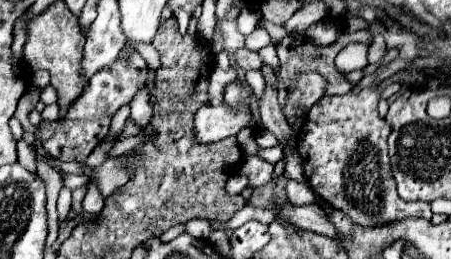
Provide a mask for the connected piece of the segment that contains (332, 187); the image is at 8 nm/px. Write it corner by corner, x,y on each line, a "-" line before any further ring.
368,87
360,93
346,93
342,97
322,97
308,113
306,117
306,123
302,127
302,131
298,133
298,153
300,153
300,159
304,161
304,175
310,183
310,187
314,189
316,195
320,195
324,201
330,203
330,207
338,207
338,211
342,211
344,215
350,217
350,221
354,221
356,225
362,225
362,227
378,227
380,223
392,223
392,221
398,221
398,219
406,219
406,217
426,217
426,219
432,219
432,211
430,211
430,205
428,203
406,203
398,197
396,193
396,187
394,187
394,177
390,175
390,161
388,161
388,147
386,147
386,139
390,135
390,127
386,125
386,121
378,115
378,101
380,101
380,93
378,89
374,87

